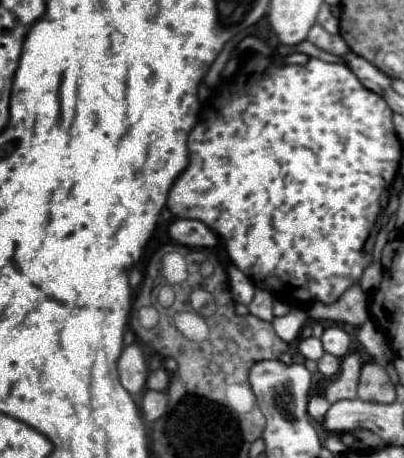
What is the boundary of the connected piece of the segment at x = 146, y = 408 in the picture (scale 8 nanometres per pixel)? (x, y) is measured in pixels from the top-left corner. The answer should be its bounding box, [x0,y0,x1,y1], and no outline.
[141,389,167,421]

